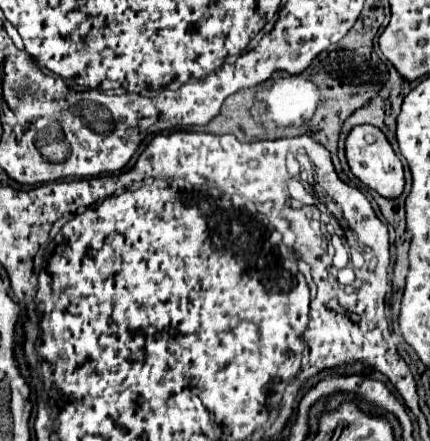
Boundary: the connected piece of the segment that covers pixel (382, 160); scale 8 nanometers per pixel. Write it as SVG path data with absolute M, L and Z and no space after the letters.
M359 125L355 127L349 137L347 137L347 147L345 155L349 161L349 167L353 175L363 181L367 187L375 189L381 197L385 199L397 199L403 193L405 187L405 177L403 177L403 163L401 159L393 153L391 143L383 135L383 131L375 125Z

